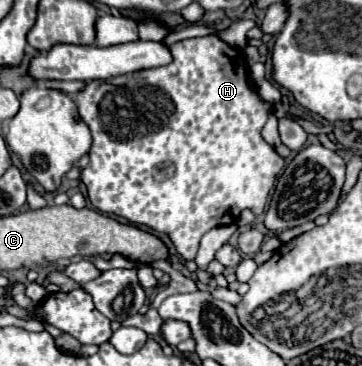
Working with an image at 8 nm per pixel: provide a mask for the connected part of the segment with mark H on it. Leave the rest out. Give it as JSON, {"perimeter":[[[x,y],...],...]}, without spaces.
{"perimeter":[[[211,35],[211,37],[179,41],[179,43],[171,45],[171,53],[173,53],[173,63],[169,63],[165,67],[133,71],[133,73],[111,77],[107,81],[87,81],[85,87],[75,95],[77,113],[89,125],[91,139],[93,139],[91,151],[89,151],[89,165],[85,169],[81,169],[81,181],[87,185],[89,201],[93,203],[95,209],[99,209],[103,213],[109,213],[109,215],[123,217],[123,219],[127,219],[131,223],[137,223],[137,225],[153,227],[155,231],[163,231],[171,237],[177,251],[185,259],[195,259],[197,249],[199,249],[199,241],[209,229],[219,227],[219,225],[235,223],[243,209],[251,209],[255,215],[261,215],[265,211],[269,191],[275,183],[277,173],[281,173],[281,169],[285,165],[285,159],[261,137],[263,125],[265,125],[267,117],[271,115],[273,105],[263,101],[259,97],[259,93],[253,89],[243,49],[237,49],[237,47],[225,43],[223,39],[219,39],[217,35]]]}

